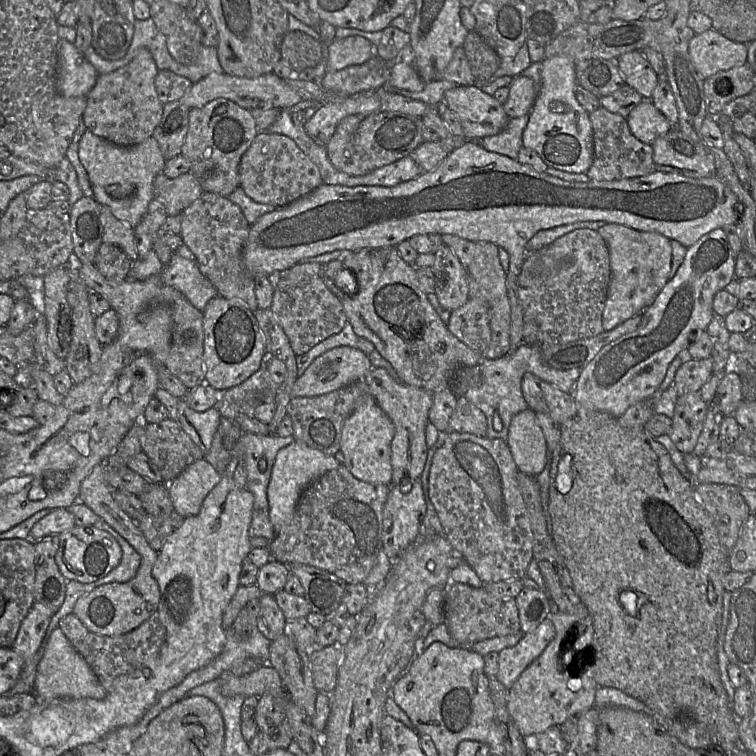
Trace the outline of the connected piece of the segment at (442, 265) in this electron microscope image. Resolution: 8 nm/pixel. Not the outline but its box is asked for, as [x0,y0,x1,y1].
[431,245,470,312]

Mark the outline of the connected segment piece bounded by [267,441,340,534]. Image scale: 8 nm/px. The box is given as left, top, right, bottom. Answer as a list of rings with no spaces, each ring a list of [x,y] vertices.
[[[297,441],[278,451],[267,488],[269,520],[276,534],[290,522],[303,491],[316,478],[339,465],[339,461],[334,456],[324,454]]]

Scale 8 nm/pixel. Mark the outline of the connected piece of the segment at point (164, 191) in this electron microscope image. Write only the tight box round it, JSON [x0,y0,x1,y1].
[154,171,203,215]

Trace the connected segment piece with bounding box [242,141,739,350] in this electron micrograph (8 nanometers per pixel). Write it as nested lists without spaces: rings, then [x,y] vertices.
[[[465,141],[459,148],[449,152],[447,157],[441,164],[432,171],[423,172],[417,178],[402,182],[393,187],[382,186],[355,186],[348,187],[342,185],[325,185],[322,184],[310,194],[298,199],[297,201],[287,205],[278,207],[272,212],[262,215],[253,225],[250,225],[249,235],[243,247],[243,261],[252,277],[268,276],[274,271],[283,271],[297,263],[302,259],[318,256],[327,252],[336,250],[347,250],[357,252],[362,249],[378,249],[384,247],[396,247],[402,241],[408,241],[410,238],[420,234],[450,234],[455,235],[470,241],[475,242],[491,242],[498,247],[508,250],[511,254],[509,258],[509,268],[507,271],[506,290],[510,304],[511,313],[511,329],[510,329],[510,350],[515,350],[523,345],[523,324],[524,311],[520,301],[517,298],[517,276],[520,272],[522,263],[526,258],[528,251],[526,249],[527,242],[540,230],[553,228],[565,224],[581,221],[603,221],[611,224],[620,224],[634,230],[643,232],[656,232],[670,240],[679,242],[685,248],[688,248],[703,235],[710,233],[715,229],[724,229],[726,226],[736,225],[739,220],[739,203],[737,196],[726,186],[718,177],[687,177],[678,173],[667,173],[655,170],[647,175],[624,178],[612,181],[566,181],[560,178],[551,176],[546,172],[534,170],[531,166],[521,164],[517,159],[510,158],[495,152],[491,152],[482,148],[477,141]]]

